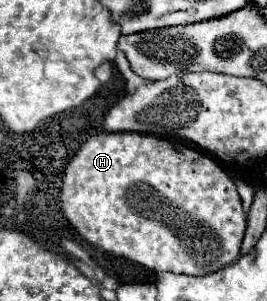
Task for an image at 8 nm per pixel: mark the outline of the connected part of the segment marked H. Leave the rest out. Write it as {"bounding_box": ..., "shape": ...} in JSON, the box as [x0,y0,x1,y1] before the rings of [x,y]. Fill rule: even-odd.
{"bounding_box":[61,133,247,277],"shape":[[[141,133],[89,137],[65,167],[61,211],[91,245],[151,271],[193,277],[237,261],[247,227],[233,178],[211,155]]]}

